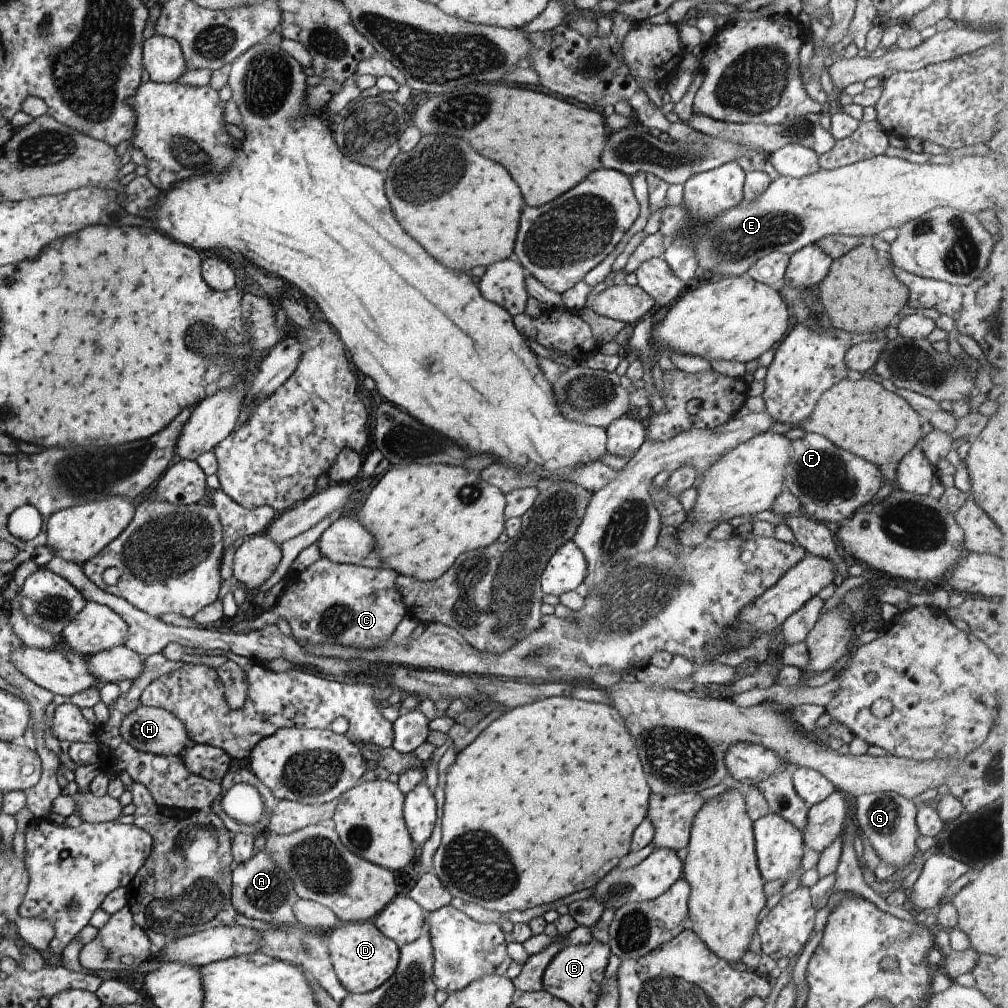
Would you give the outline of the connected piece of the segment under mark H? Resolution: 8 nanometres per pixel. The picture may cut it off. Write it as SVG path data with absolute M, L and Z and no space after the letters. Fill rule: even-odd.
M141 705L121 720L121 737L136 750L180 755L190 744L182 721L162 707Z

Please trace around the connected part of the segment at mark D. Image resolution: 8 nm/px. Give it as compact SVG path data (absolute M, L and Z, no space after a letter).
M341 922L326 934L326 941L336 976L349 993L372 992L395 974L399 946L386 938L375 924Z

